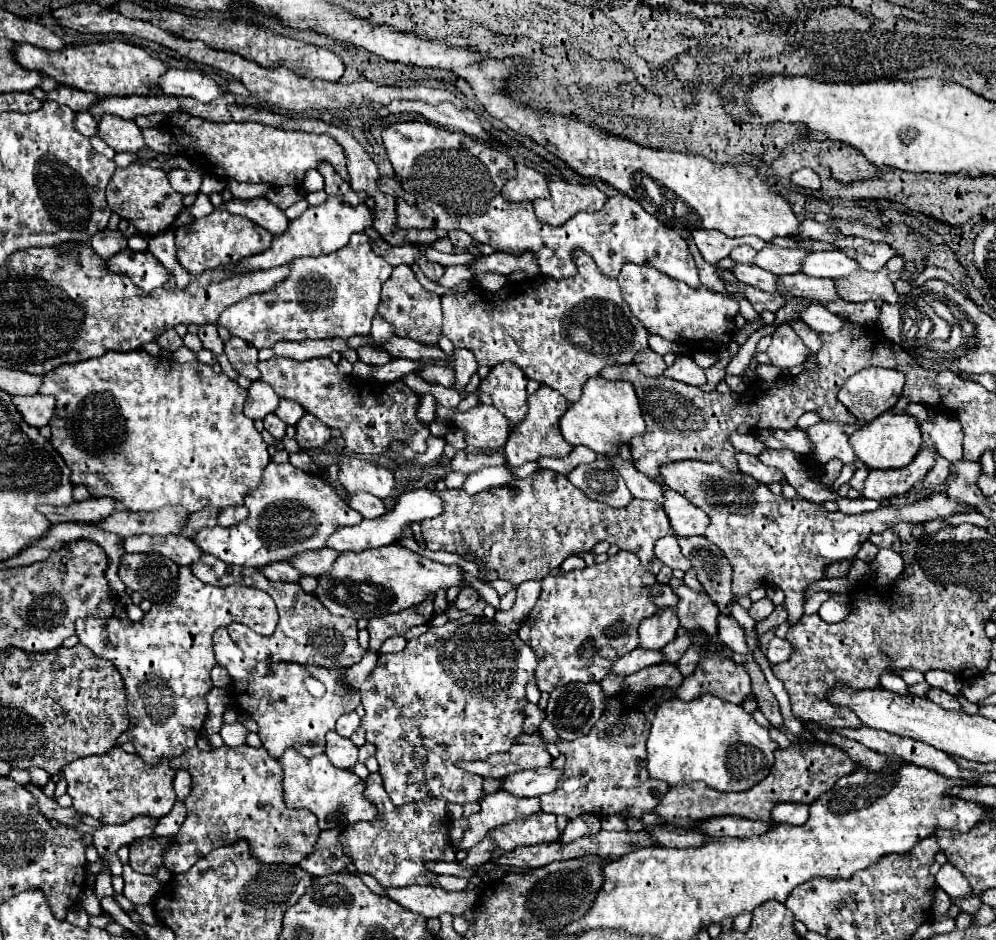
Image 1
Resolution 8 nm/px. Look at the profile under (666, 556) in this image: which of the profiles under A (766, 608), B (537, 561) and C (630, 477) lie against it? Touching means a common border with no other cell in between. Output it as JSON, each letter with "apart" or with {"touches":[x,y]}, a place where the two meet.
{"A":"apart","B":{"touches":[654,546]},"C":"apart"}

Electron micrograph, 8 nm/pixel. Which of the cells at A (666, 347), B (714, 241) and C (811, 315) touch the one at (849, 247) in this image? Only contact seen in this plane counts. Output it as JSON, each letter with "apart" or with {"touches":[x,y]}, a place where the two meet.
{"A":"apart","B":"apart","C":"apart"}

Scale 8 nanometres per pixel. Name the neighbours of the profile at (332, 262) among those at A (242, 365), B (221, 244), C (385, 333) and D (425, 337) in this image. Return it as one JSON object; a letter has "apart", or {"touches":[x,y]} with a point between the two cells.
{"A":{"touches":[246,341]},"B":"apart","C":{"touches":[371,324]},"D":{"touches":[381,289]}}

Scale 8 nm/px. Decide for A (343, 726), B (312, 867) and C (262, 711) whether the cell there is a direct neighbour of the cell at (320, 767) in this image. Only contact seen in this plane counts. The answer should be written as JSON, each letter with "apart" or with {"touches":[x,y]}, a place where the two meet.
{"A":"apart","B":{"touches":[334,826]},"C":{"touches":[300,753]}}

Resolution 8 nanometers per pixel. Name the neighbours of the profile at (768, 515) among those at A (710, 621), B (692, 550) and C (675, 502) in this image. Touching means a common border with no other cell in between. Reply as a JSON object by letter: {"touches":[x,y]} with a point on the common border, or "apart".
{"A":"apart","B":{"touches":[726,559]},"C":{"touches":[694,505]}}

